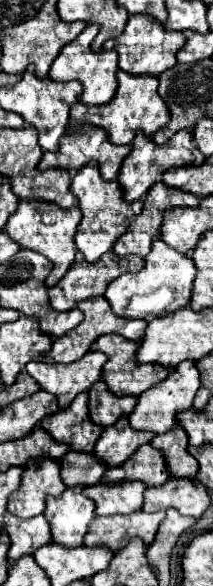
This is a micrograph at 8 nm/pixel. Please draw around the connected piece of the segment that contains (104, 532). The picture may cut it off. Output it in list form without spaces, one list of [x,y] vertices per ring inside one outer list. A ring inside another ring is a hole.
[[[132,512],[132,514],[114,514],[114,516],[96,516],[88,534],[84,536],[86,546],[108,546],[112,552],[124,548],[130,538],[138,536],[146,544],[152,544],[160,522],[166,518],[166,512]]]

